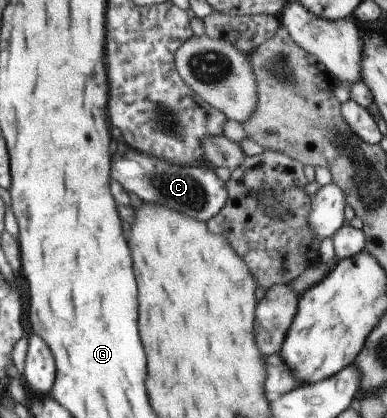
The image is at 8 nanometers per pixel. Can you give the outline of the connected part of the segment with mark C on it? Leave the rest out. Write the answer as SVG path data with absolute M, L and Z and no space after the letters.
M127 150L125 154L113 156L113 178L121 182L127 192L141 196L145 202L163 204L204 223L219 214L228 201L226 181L216 173L213 166L205 162L189 166L177 165L145 151Z

